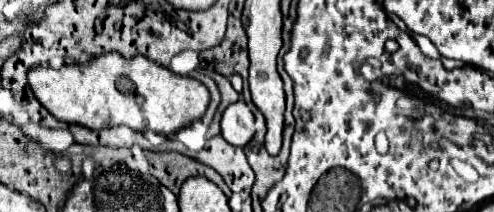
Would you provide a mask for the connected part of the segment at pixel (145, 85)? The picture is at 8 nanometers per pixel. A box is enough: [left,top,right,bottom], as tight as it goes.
[27,52,211,136]

